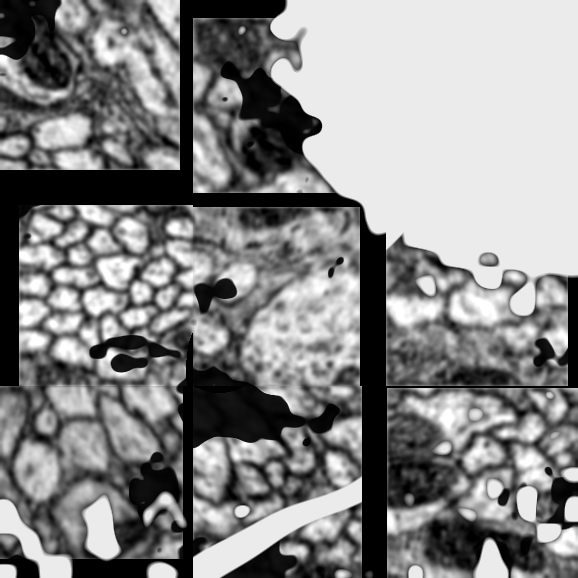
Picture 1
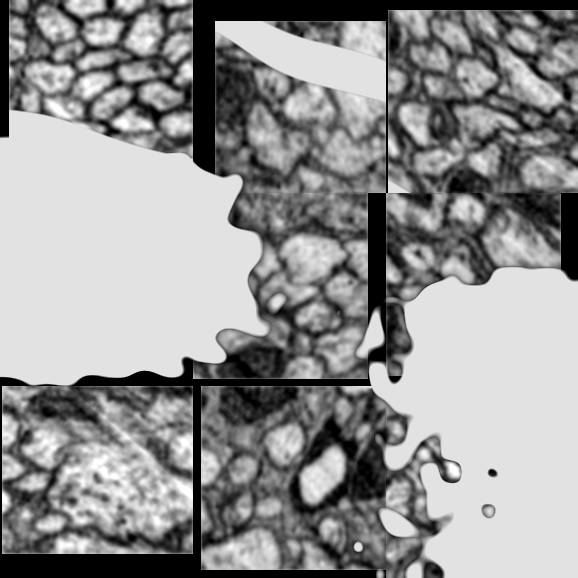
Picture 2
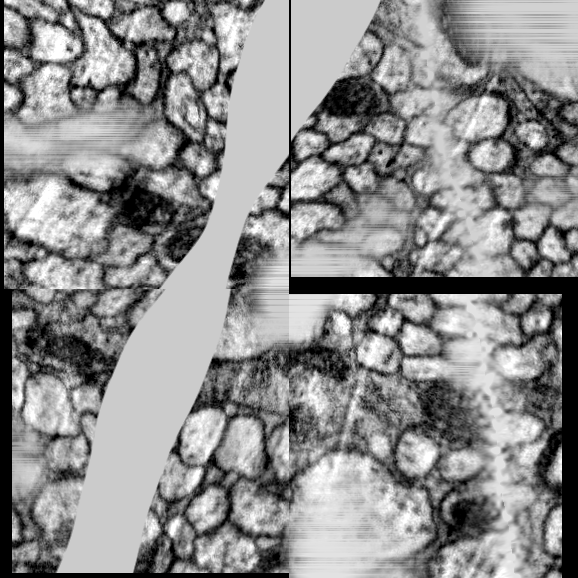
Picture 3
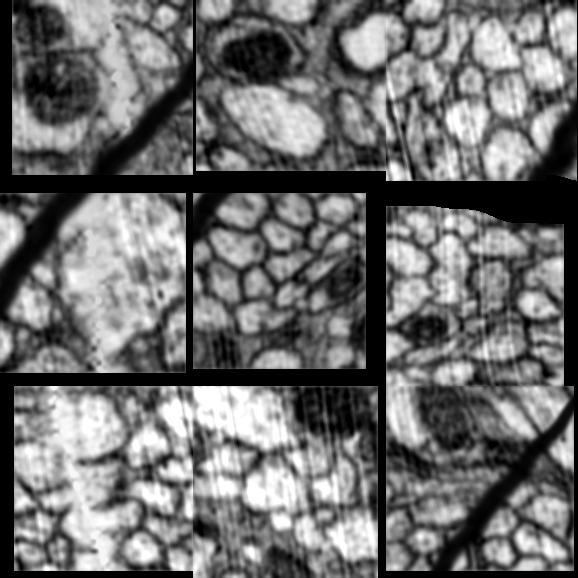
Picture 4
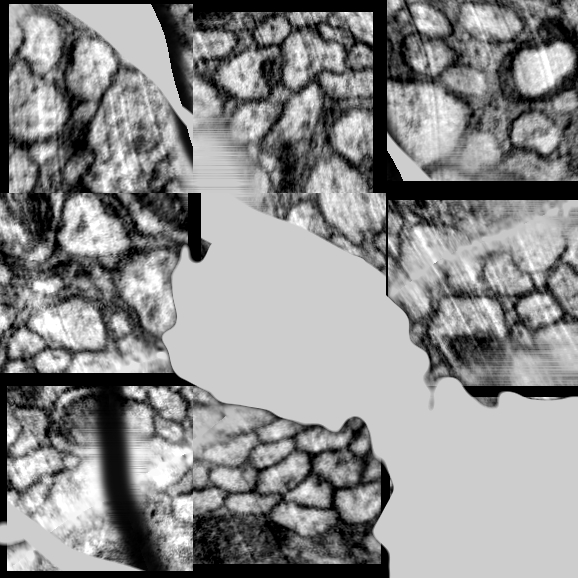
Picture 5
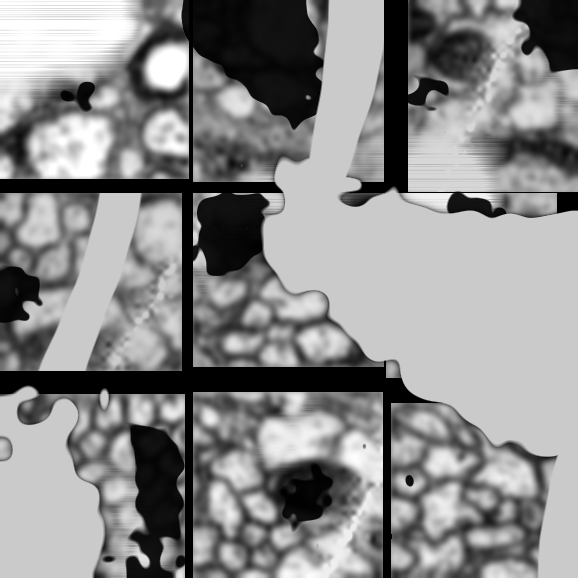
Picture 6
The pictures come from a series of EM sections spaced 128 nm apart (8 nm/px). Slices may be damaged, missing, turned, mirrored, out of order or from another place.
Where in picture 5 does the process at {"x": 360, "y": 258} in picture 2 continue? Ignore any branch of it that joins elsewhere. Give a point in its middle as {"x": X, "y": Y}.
{"x": 43, "y": 47}

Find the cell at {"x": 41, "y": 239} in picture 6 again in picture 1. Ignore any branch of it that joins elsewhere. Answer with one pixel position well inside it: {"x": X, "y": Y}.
{"x": 67, "y": 387}

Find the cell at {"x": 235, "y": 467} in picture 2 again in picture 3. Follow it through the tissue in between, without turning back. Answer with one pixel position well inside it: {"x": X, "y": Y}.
{"x": 460, "y": 466}

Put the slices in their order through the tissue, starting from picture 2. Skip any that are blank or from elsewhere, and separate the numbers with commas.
2, 5, 6, 3, 1, 4

